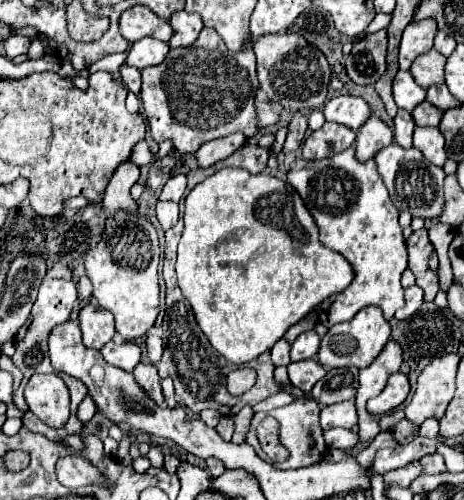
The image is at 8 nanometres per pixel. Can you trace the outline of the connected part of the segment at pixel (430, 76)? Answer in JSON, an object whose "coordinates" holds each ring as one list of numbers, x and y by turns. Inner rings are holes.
{"coordinates":[[431,49,413,61,409,71,413,73,415,81,427,89,429,85,443,81,443,67,445,67,445,57,437,49]]}

